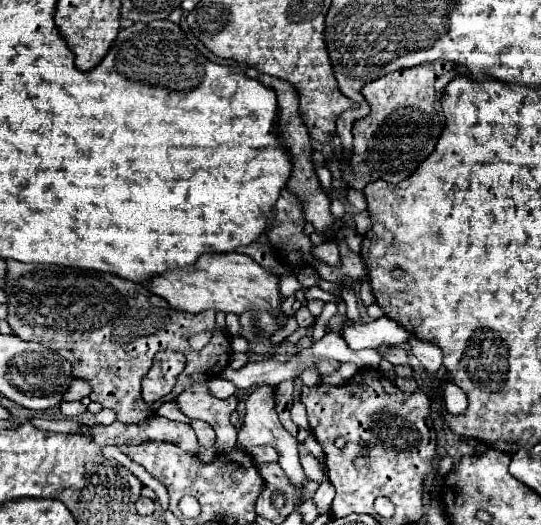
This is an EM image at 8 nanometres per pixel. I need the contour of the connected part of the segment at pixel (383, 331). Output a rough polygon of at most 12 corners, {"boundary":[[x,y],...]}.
{"boundary":[[389,318],[345,322],[351,350],[403,344],[407,330]]}

